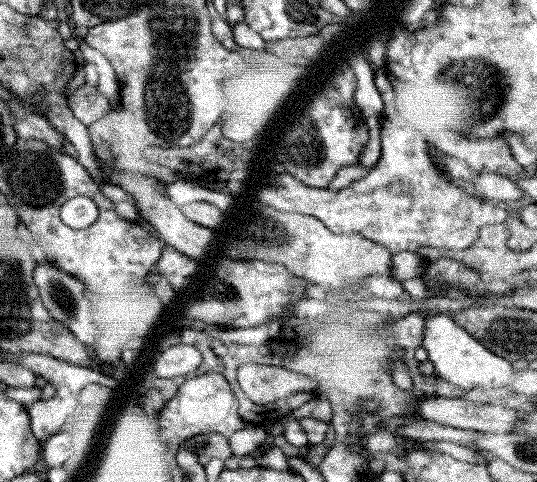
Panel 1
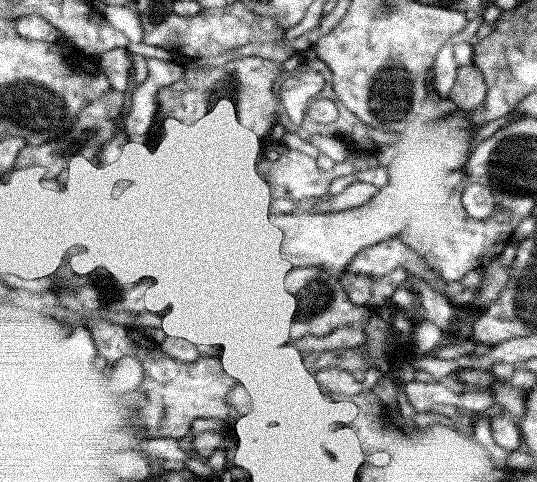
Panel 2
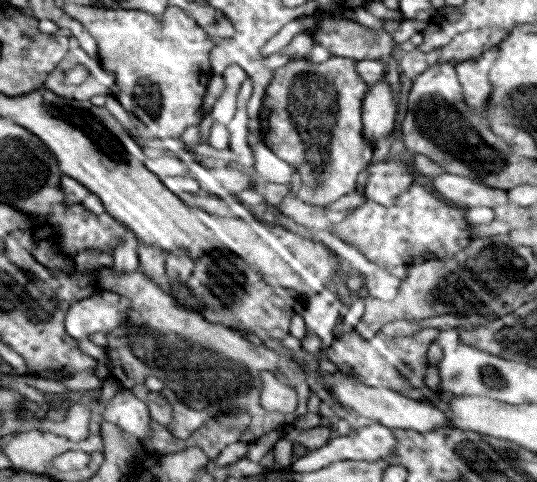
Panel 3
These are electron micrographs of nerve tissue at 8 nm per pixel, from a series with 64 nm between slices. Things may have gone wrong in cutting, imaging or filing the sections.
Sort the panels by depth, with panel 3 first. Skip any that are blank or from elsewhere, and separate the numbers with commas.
3, 2, 1

